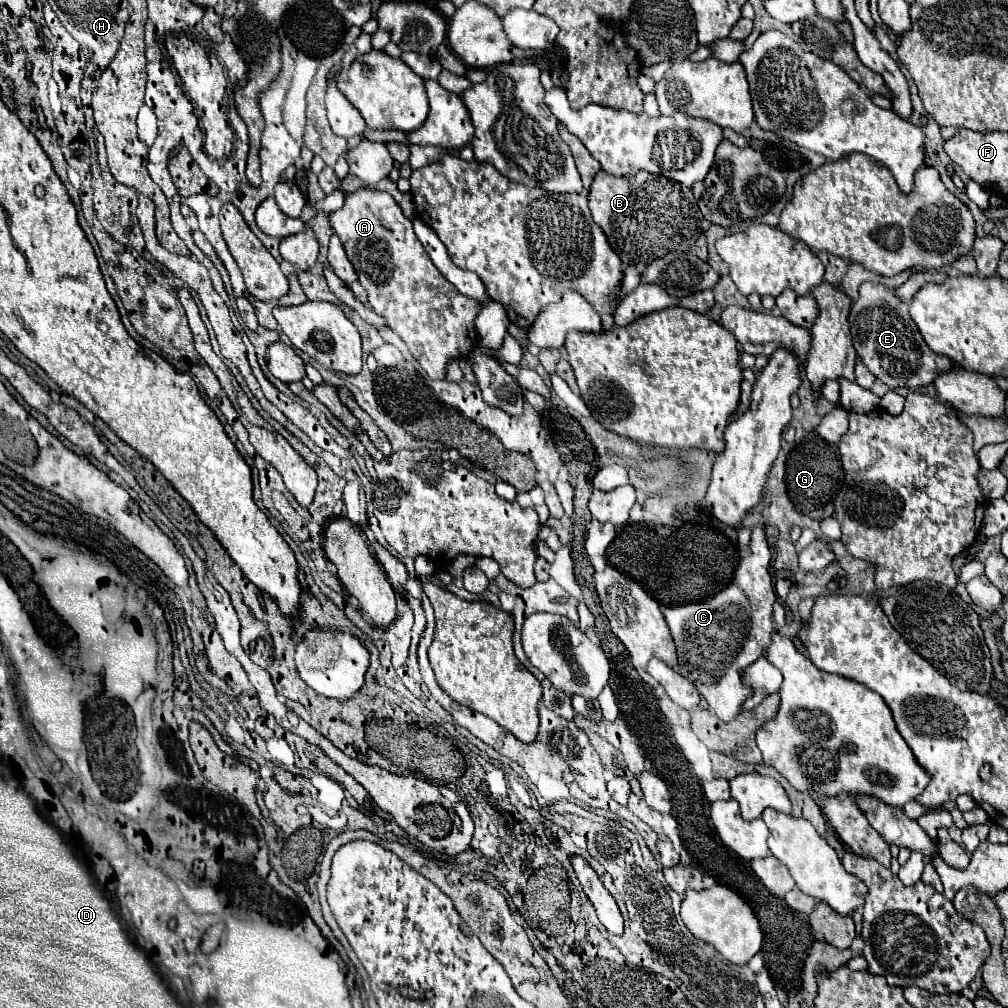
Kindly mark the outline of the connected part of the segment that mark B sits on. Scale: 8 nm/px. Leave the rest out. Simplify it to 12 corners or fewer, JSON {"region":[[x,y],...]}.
{"region":[[598,172],[594,222],[640,272],[688,252],[702,216],[688,186]]}

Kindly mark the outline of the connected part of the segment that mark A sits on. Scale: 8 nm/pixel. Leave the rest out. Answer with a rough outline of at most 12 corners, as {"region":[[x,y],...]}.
{"region":[[388,192],[330,214],[368,304],[430,378],[476,346],[456,292]]}

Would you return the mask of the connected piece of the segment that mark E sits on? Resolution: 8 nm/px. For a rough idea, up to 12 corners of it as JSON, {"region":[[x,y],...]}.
{"region":[[860,284],[848,316],[880,382],[918,390],[954,368],[928,348],[908,302]]}

